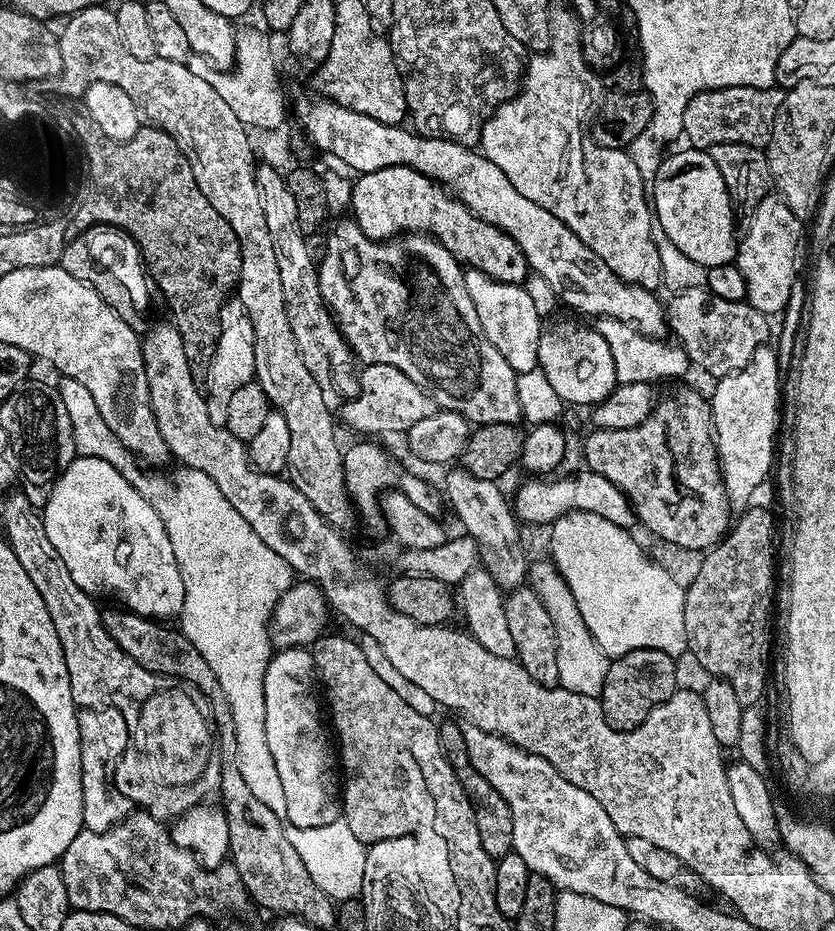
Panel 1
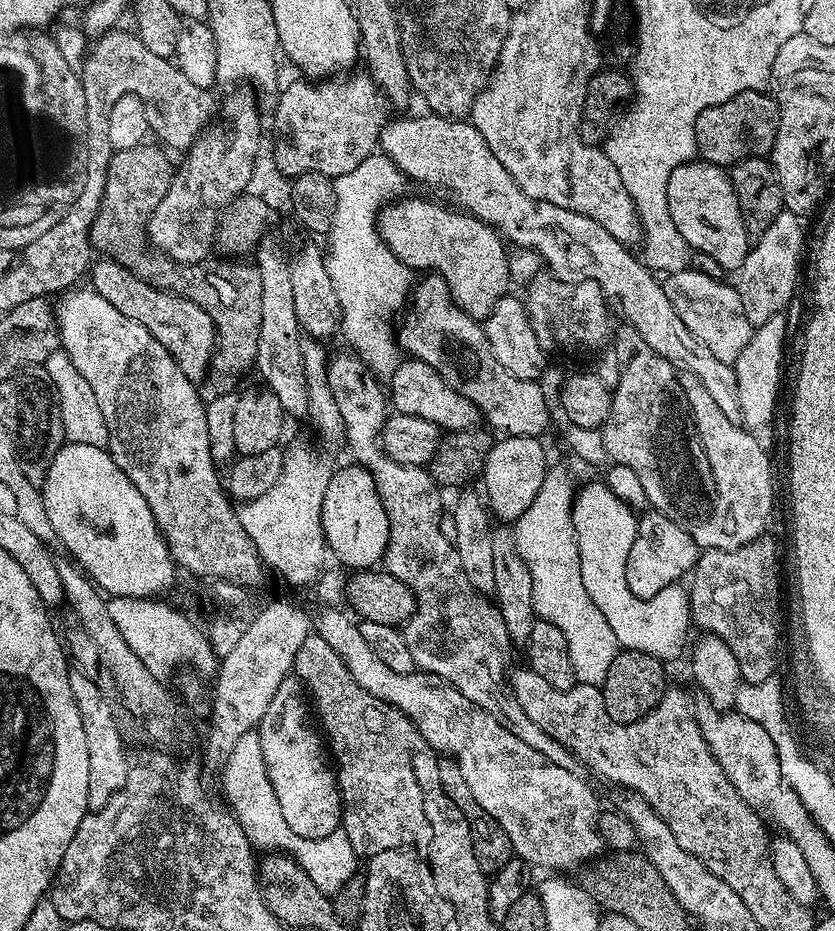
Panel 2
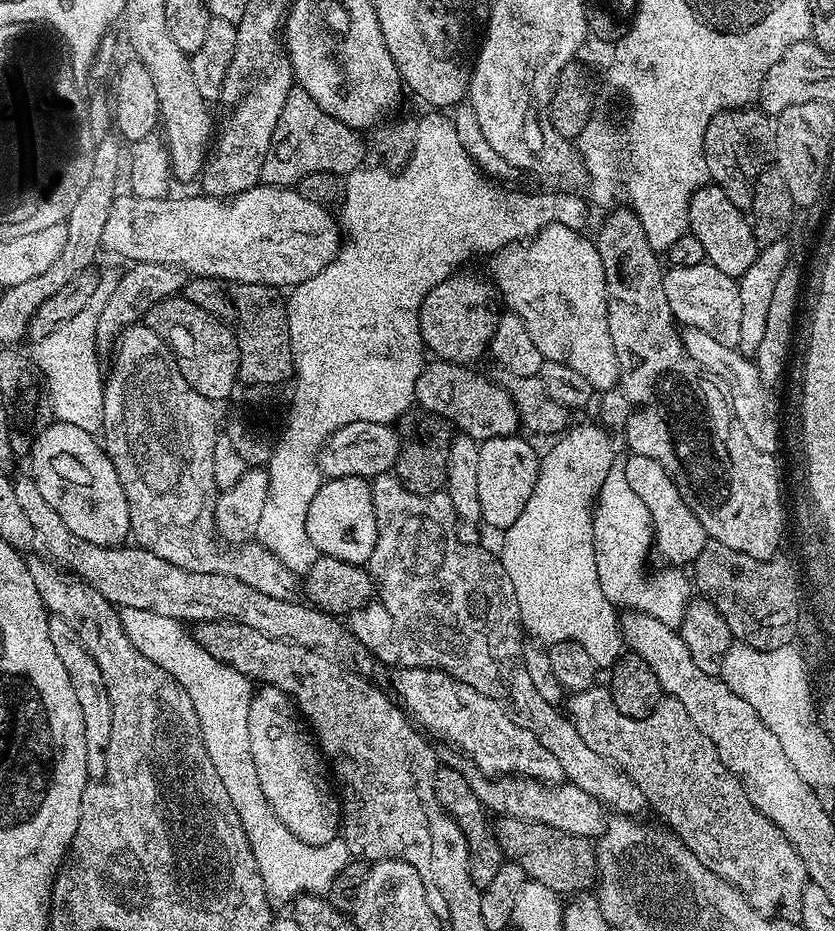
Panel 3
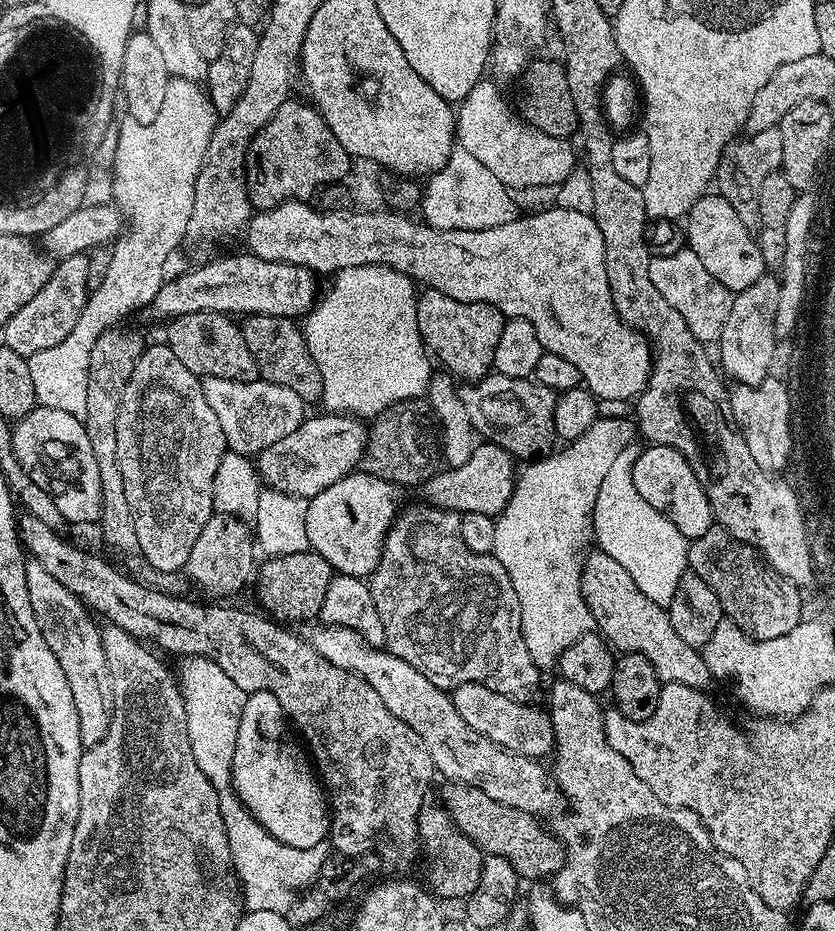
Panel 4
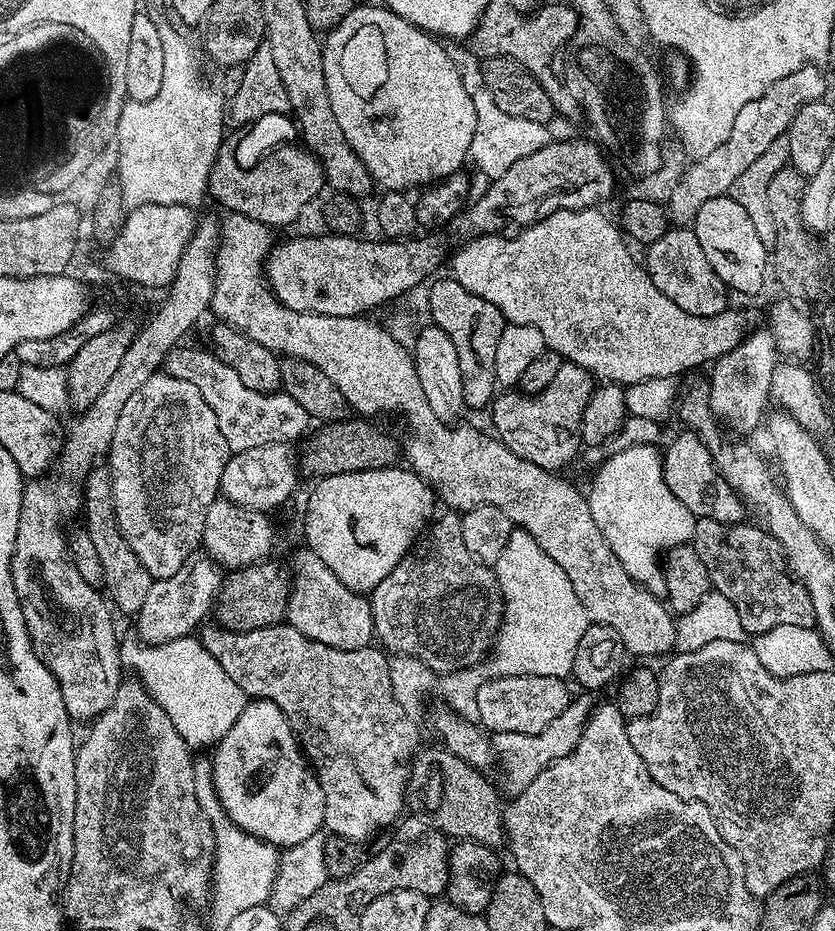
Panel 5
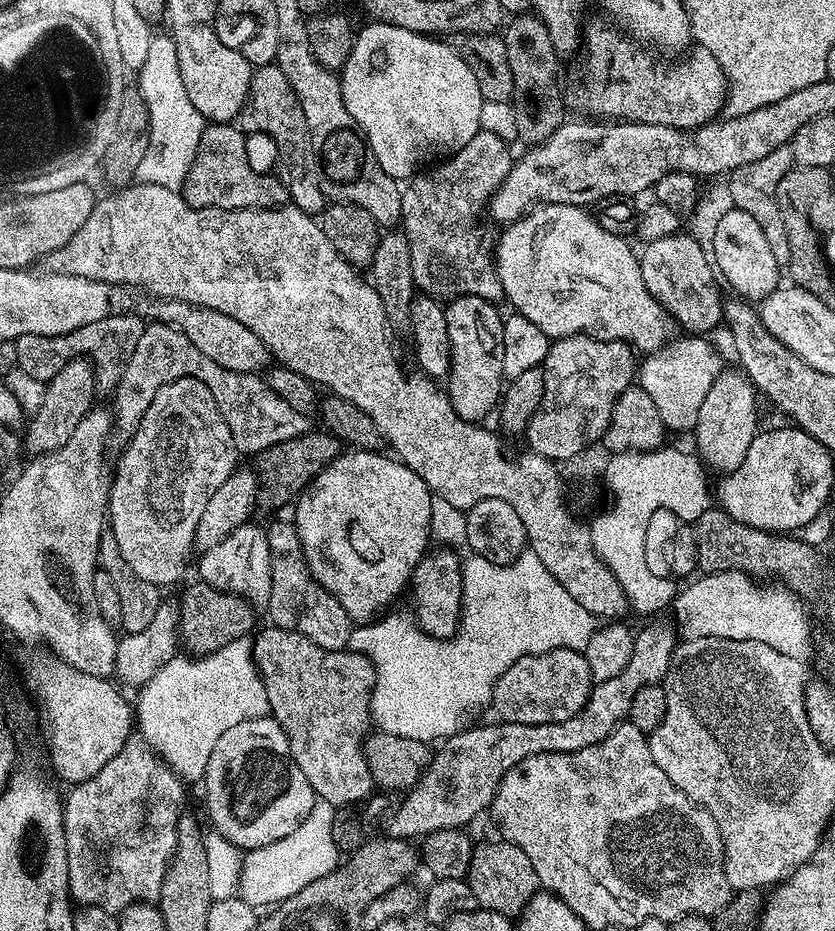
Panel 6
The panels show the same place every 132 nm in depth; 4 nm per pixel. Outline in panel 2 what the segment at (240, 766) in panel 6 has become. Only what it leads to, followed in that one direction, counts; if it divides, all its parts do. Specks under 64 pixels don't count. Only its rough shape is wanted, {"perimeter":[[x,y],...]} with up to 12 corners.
{"perimeter":[[299,676],[258,731],[282,818],[302,838],[342,824],[340,785]]}

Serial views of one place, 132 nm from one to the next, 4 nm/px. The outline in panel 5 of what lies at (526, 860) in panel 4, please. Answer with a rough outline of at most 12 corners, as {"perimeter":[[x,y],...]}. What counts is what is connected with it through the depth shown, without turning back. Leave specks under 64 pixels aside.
{"perimeter":[[443,746],[408,770],[416,814],[430,822],[453,841],[493,850],[506,837],[498,788]]}

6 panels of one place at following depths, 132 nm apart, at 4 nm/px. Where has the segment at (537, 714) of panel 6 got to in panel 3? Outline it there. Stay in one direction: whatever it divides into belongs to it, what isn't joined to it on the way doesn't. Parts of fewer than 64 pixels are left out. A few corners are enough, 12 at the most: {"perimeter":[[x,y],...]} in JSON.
{"perimeter":[[437,668],[391,691],[489,778],[558,784],[558,758],[494,698]]}

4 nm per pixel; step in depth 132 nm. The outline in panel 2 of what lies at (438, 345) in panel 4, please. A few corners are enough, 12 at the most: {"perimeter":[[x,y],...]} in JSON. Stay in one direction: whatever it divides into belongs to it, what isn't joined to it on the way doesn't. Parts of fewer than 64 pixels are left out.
{"perimeter":[[420,196],[381,207],[381,238],[435,270],[483,321],[510,292],[500,232]]}

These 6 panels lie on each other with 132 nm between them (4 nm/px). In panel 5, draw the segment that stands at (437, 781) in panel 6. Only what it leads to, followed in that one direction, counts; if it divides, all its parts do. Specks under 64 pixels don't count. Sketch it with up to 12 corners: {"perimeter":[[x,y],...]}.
{"perimeter":[[577,695],[538,734],[497,732],[503,791],[522,794],[578,746],[594,707]]}

